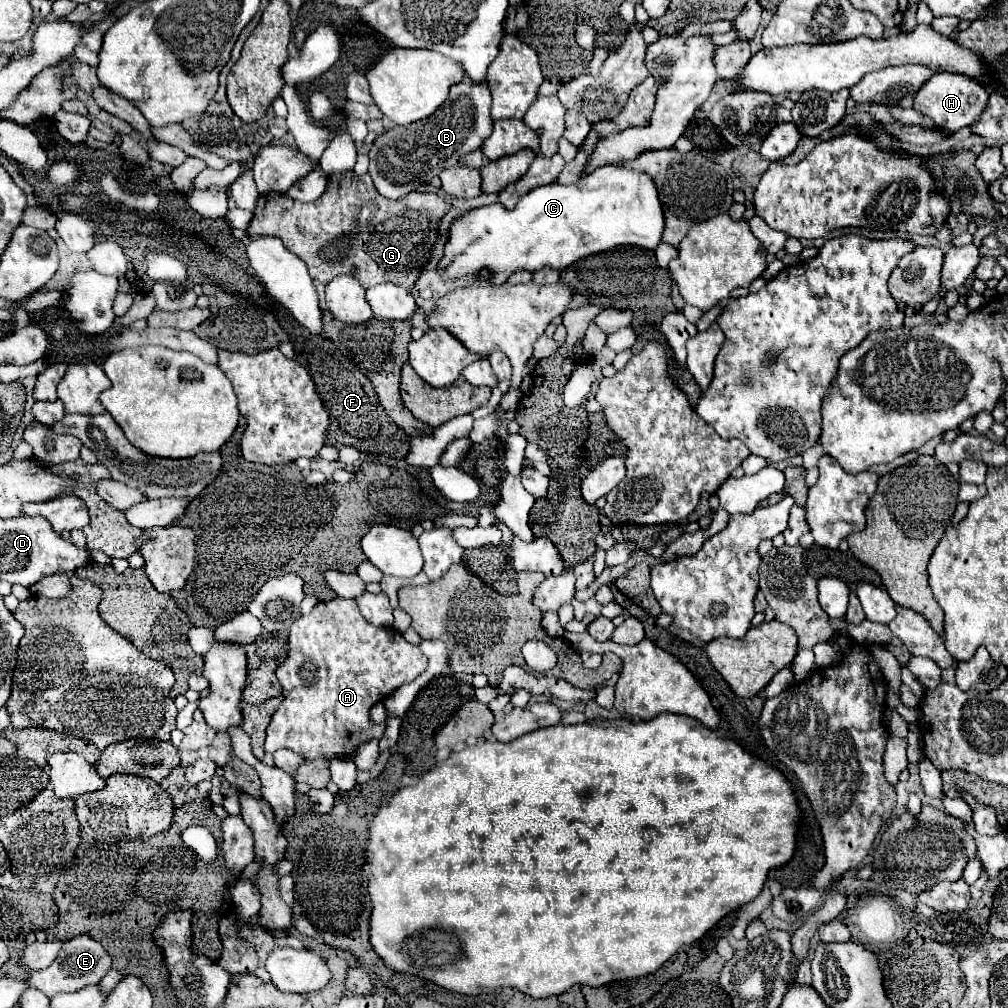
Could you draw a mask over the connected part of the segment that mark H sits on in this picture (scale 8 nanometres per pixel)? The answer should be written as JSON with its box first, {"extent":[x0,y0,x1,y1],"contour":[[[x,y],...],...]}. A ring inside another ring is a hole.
{"extent":[913,73,989,133],"contour":[[[935,73],[917,91],[917,95],[913,99],[913,109],[931,117],[939,127],[953,133],[961,127],[969,127],[981,115],[981,109],[985,109],[987,97],[989,97],[989,91],[983,85],[979,85],[977,81],[973,81],[965,75]]]}

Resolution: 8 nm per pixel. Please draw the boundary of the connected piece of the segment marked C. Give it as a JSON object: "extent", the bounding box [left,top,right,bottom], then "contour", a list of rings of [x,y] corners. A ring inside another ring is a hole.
{"extent":[439,165,665,285],"contour":[[[605,165],[571,185],[549,183],[549,185],[531,189],[525,197],[521,197],[515,209],[501,209],[501,205],[495,203],[495,205],[479,207],[465,213],[451,225],[451,237],[449,237],[449,243],[445,245],[445,255],[439,261],[439,269],[443,271],[445,277],[457,279],[457,277],[477,277],[477,273],[487,267],[493,271],[493,275],[487,277],[487,281],[493,281],[497,285],[497,283],[505,283],[509,275],[519,269],[537,271],[549,265],[561,271],[587,255],[601,253],[621,245],[657,249],[657,245],[661,243],[663,227],[665,227],[663,207],[659,201],[655,181],[647,173],[641,173],[635,169]]]}

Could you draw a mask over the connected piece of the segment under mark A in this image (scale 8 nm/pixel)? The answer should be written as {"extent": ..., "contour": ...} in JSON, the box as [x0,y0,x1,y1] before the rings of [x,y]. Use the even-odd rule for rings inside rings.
{"extent":[265,597,425,765],"contour":[[[335,597],[327,603],[317,603],[309,615],[299,617],[289,631],[289,655],[277,667],[277,679],[283,687],[283,701],[271,717],[265,737],[265,751],[291,749],[305,761],[317,757],[327,759],[327,765],[335,757],[351,757],[359,745],[381,739],[387,723],[373,723],[369,711],[375,703],[391,695],[399,685],[413,681],[425,671],[425,655],[415,645],[407,643],[403,635],[393,627],[375,627],[361,613],[355,599]]]}

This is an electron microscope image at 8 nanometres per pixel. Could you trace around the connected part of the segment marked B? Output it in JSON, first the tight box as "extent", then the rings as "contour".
{"extent":[369,83,493,199],"contour":[[[459,83],[451,87],[449,99],[441,105],[441,109],[437,109],[437,113],[413,125],[393,127],[391,131],[379,135],[369,149],[369,175],[373,177],[377,191],[387,199],[405,197],[437,177],[441,169],[455,165],[465,153],[479,149],[493,131],[489,109],[491,97],[487,85]]]}

